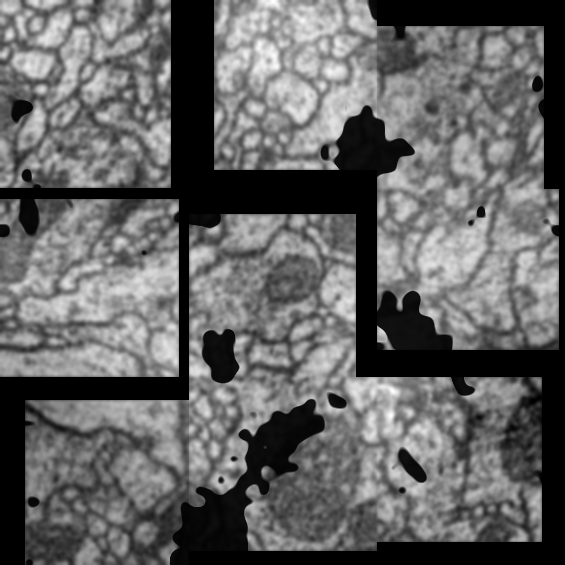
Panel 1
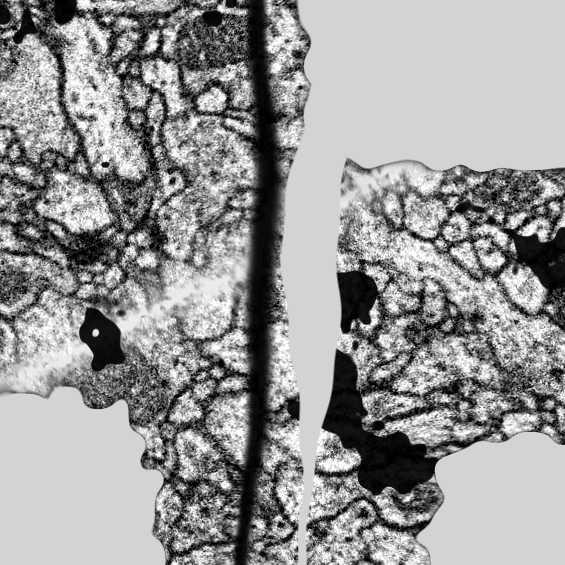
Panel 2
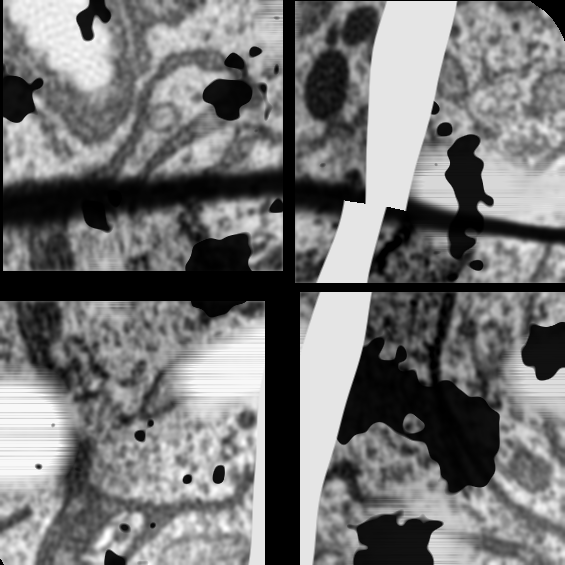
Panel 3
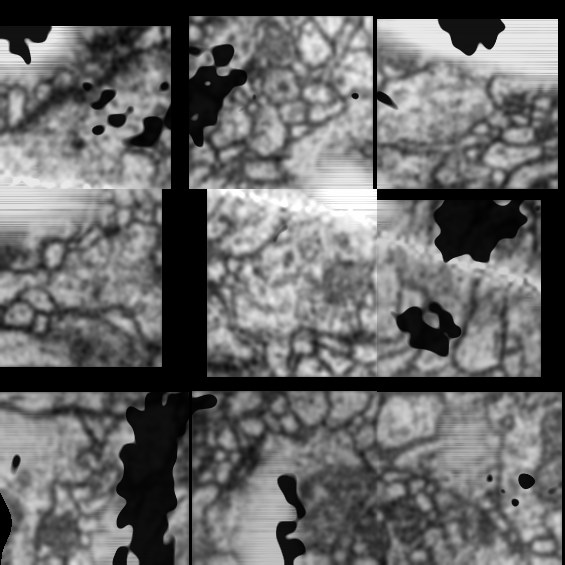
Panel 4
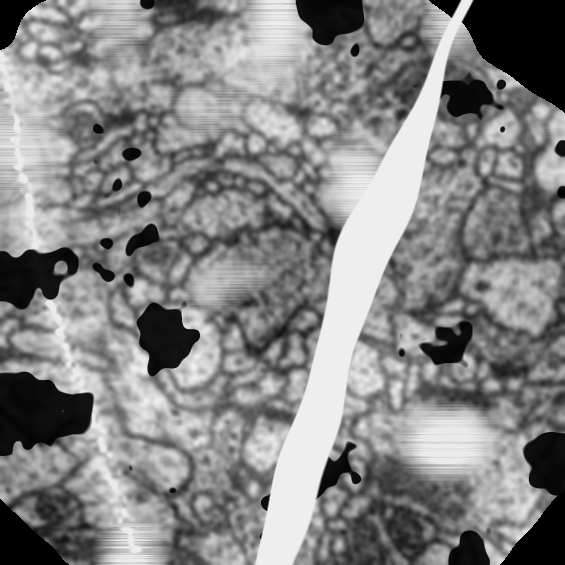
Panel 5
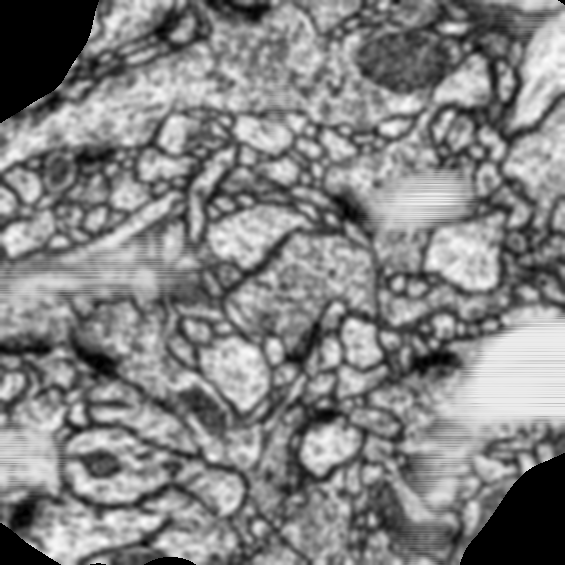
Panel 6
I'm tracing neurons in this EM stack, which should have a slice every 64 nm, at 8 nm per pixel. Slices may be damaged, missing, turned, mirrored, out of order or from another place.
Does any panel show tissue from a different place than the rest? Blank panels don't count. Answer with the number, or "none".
3

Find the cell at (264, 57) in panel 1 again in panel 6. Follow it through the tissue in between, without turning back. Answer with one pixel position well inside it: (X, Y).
(153, 167)

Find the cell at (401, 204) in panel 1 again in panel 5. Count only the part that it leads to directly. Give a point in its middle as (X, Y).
(123, 315)

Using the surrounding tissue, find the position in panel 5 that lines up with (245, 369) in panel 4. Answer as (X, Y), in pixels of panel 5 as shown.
(420, 317)

